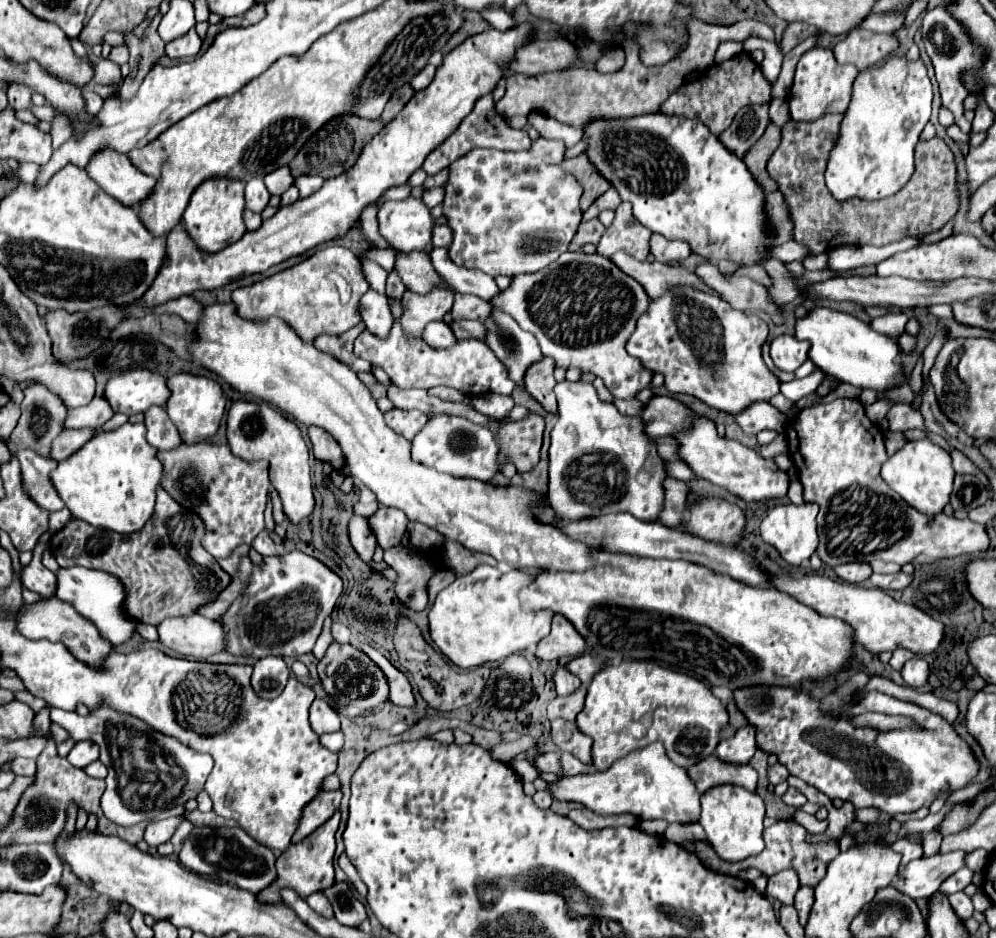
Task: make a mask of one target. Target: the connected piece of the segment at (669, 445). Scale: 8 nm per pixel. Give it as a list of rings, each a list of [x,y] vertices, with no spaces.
[[[664,437],[664,439],[654,439],[656,447],[658,447],[658,455],[666,461],[680,461],[678,457],[678,443],[674,443],[674,439]]]

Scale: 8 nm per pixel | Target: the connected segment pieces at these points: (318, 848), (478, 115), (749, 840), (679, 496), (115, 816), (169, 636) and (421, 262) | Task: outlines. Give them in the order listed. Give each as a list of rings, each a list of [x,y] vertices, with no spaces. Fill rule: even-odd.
[[[336,811],[336,815],[332,815],[332,819],[328,819],[328,823],[324,823],[324,827],[318,827],[312,835],[308,835],[308,839],[304,839],[300,843],[292,843],[276,861],[278,879],[268,887],[268,891],[264,889],[262,893],[258,893],[258,897],[264,899],[264,903],[278,903],[280,901],[278,891],[282,887],[294,887],[302,899],[314,891],[322,891],[322,889],[330,887],[334,883],[332,861],[334,861],[334,851],[336,851],[334,833],[338,829],[338,823],[340,823],[340,811]]]
[[[484,95],[476,101],[474,109],[464,117],[464,121],[460,123],[460,127],[452,133],[452,137],[448,137],[442,145],[438,145],[424,161],[422,169],[426,171],[426,175],[436,175],[440,173],[444,167],[448,167],[448,163],[456,161],[460,155],[468,153],[470,149],[500,149],[500,151],[528,151],[530,149],[530,137],[526,131],[514,131],[508,127],[506,119],[502,115],[498,115],[496,107],[494,107],[494,99],[492,95]]]
[[[736,785],[712,787],[702,795],[702,815],[700,825],[708,835],[708,843],[714,847],[716,855],[726,861],[742,861],[750,855],[758,855],[764,849],[762,829],[764,829],[764,801]]]
[[[664,479],[664,511],[660,513],[658,523],[664,523],[666,527],[678,527],[688,501],[688,487],[684,481],[678,479]]]
[[[108,751],[108,777],[106,777],[106,791],[102,795],[102,801],[100,801],[100,807],[104,811],[104,817],[116,825],[134,825],[140,821],[140,811],[134,811],[130,807],[126,807],[126,803],[122,801],[120,797],[120,785],[118,785],[118,775],[116,775],[116,769],[112,765],[112,759],[110,759],[110,751]]]
[[[200,615],[168,617],[156,629],[160,643],[184,657],[206,659],[222,651],[224,629],[214,619]]]
[[[424,251],[398,253],[394,269],[400,273],[406,287],[420,295],[426,295],[428,291],[432,291],[432,287],[448,287],[448,283],[440,279],[440,275],[432,267],[432,261]]]

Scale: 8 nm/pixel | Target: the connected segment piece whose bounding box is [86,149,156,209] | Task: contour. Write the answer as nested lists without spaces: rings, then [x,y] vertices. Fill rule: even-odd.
[[[112,149],[92,155],[86,171],[110,197],[132,209],[138,209],[156,185],[156,179],[138,171],[128,155],[120,155]]]

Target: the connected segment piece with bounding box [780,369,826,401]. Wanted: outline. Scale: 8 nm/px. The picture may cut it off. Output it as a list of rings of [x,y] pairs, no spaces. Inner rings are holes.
[[[814,369],[814,373],[808,375],[808,377],[804,377],[804,379],[794,379],[794,381],[790,381],[790,383],[782,383],[782,385],[780,385],[780,393],[782,393],[786,399],[790,399],[790,401],[798,401],[800,397],[806,397],[806,395],[814,393],[816,387],[822,383],[824,375],[826,375],[824,371]]]

